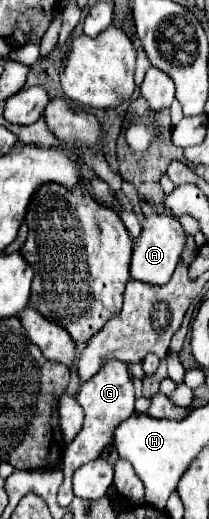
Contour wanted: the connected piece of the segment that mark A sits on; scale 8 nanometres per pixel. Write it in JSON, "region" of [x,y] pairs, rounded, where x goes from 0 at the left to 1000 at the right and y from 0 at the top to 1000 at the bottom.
{"region":[[[737,410],[689,422],[679,449],[632,476],[632,507],[622,507],[622,534],[718,549],[794,549],[861,503],[871,480],[890,468],[890,449],[871,445],[842,418],[794,410]]]}

